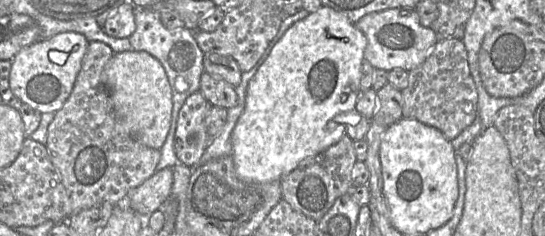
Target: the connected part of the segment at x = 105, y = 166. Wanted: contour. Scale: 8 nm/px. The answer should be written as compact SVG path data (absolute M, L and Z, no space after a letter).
M89 43L72 93L63 107L55 113L48 127L47 150L70 198L71 216L105 202L117 205L120 200L124 200L130 190L141 185L156 172L156 166L161 158L160 150L146 147L134 139L115 113L111 96L103 83L105 66L113 55L113 50L105 43Z

